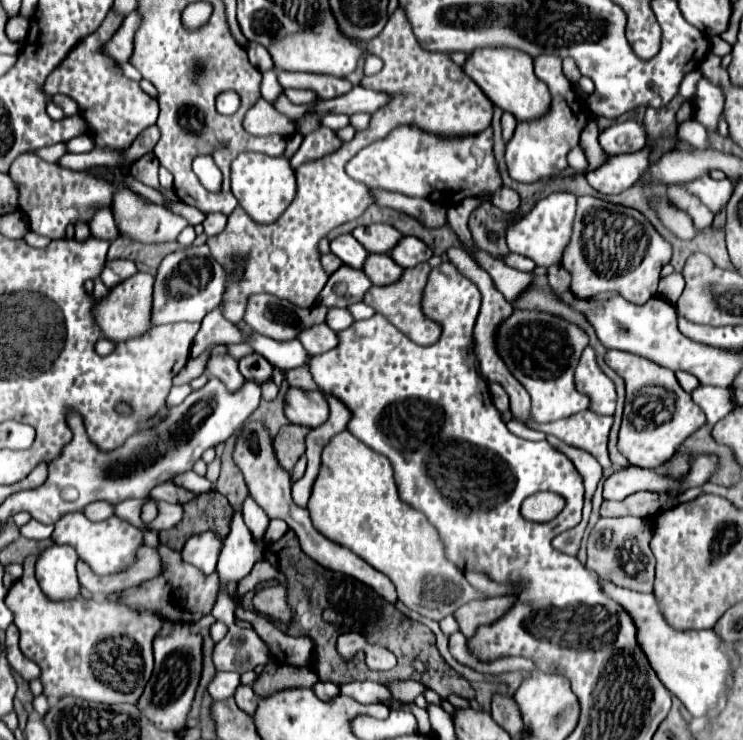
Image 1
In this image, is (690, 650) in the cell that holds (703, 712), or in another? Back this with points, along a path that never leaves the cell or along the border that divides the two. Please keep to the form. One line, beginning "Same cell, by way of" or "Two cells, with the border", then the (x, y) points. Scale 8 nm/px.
Same cell, by way of (694, 681)

